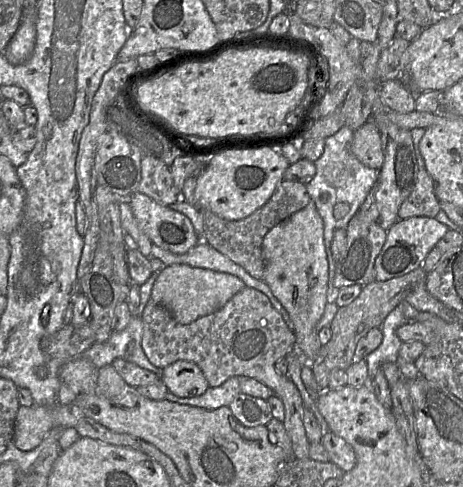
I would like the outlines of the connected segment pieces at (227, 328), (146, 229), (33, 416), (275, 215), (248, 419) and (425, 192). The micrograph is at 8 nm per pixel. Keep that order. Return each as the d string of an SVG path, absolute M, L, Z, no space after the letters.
M244 287L219 310L189 324L180 324L164 306L149 300L141 315L141 345L149 361L165 368L177 360L196 363L210 387L217 387L232 376L247 376L268 386L284 405L283 425L291 439L294 459L309 459L308 441L303 425L303 401L287 376L275 370L275 362L295 348L295 334L262 292Z
M138 191L129 196L129 205L141 231L157 245L174 254L183 254L197 243L197 235L191 221L169 206L162 206Z
M75 404L20 406L15 419L13 443L21 451L31 451L42 443L51 429L75 427L83 417L83 411Z
M283 179L262 207L241 220L226 220L206 208L199 208L203 222L203 233L210 246L240 265L252 277L263 280L265 265L262 255L262 241L264 236L278 223L306 207L309 201L310 196L306 185Z
M241 392L234 397L229 407L234 417L245 427L266 426L274 418L267 400Z
M419 167L414 188L399 207L399 219L410 217L436 218L440 210L434 181L426 169Z

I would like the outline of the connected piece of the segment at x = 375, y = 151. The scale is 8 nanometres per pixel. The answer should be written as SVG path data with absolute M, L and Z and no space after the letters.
M368 119L359 129L354 131L351 152L369 168L380 170L383 166L385 156L380 133L371 119Z

